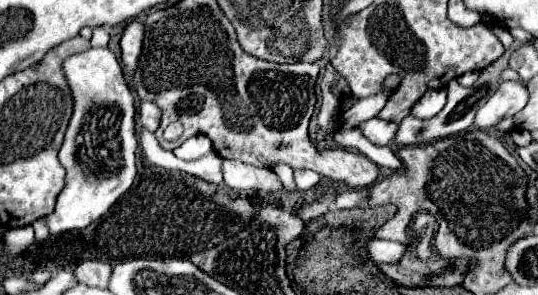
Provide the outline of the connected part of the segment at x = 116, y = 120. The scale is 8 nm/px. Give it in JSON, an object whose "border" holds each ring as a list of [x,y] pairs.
{"border":[[[92,48],[64,62],[74,96],[74,114],[60,148],[60,164],[66,168],[66,188],[54,212],[46,218],[50,234],[82,230],[100,220],[126,194],[136,178],[136,108],[116,56],[108,48]]]}

